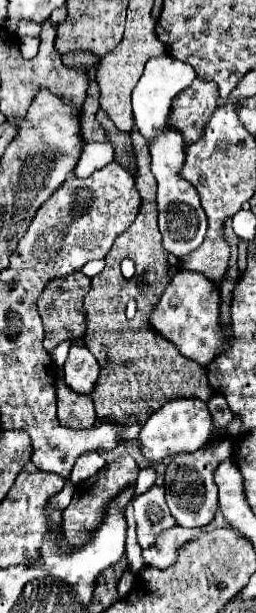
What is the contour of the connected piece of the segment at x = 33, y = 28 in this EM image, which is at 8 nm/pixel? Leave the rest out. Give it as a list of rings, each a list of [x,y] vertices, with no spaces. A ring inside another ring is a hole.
[[[19,21],[19,25],[17,25],[17,37],[25,37],[25,35],[37,37],[39,29],[41,27],[37,23],[33,23],[33,21]]]

